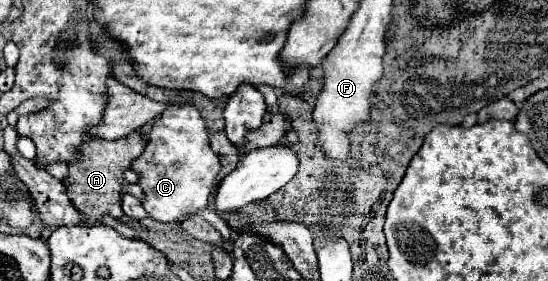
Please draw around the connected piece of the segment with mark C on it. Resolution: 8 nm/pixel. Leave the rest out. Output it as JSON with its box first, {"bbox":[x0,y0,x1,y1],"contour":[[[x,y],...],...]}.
{"bbox":[131,105,221,221],"contour":[[[169,105],[159,119],[155,119],[149,143],[141,157],[131,165],[141,175],[141,189],[145,191],[143,207],[155,221],[181,221],[195,211],[205,209],[215,177],[221,169],[219,157],[209,147],[209,131],[199,111],[191,105]]]}

